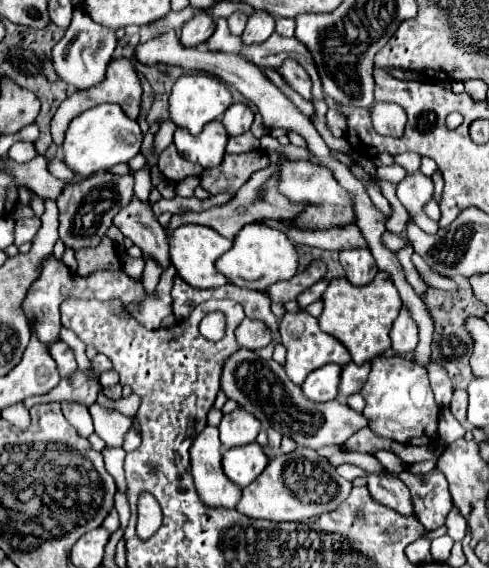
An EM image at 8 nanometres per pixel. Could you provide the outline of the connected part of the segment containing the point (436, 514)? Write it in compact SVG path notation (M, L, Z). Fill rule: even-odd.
M435 468L431 472L431 480L427 480L427 474L413 474L409 470L403 470L399 478L411 490L417 520L427 530L437 530L443 526L447 512L451 510L451 492L447 478L443 478L443 472Z

